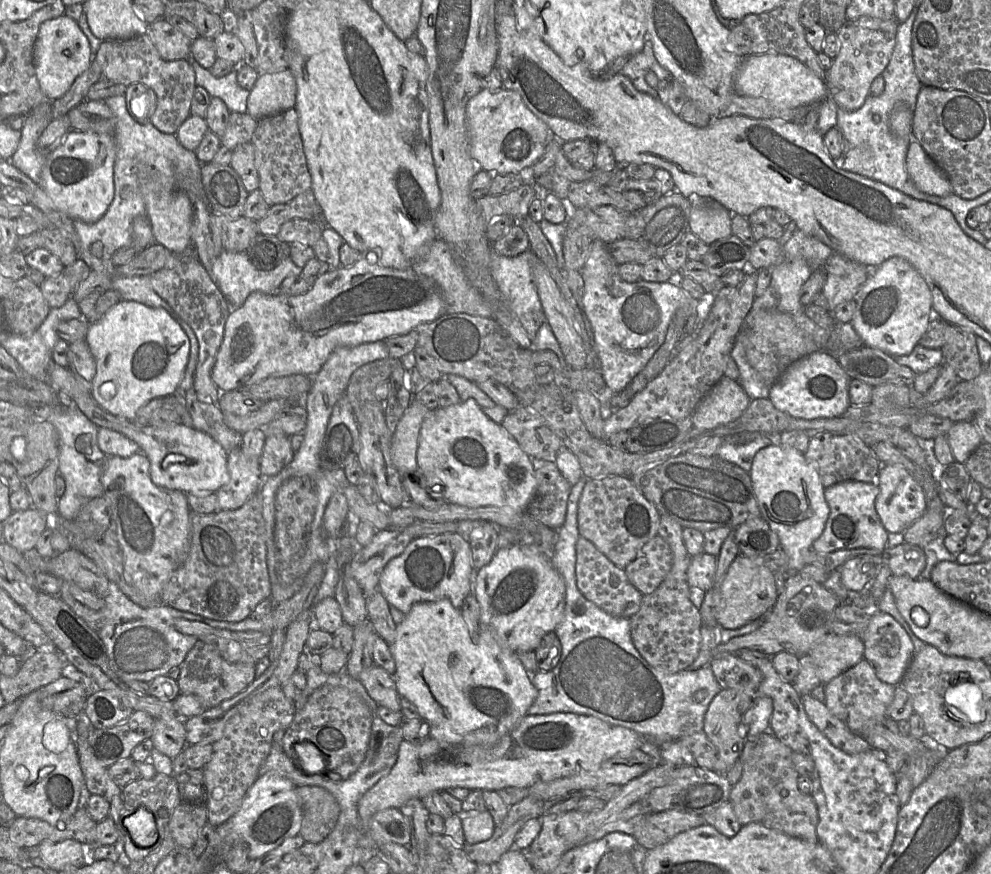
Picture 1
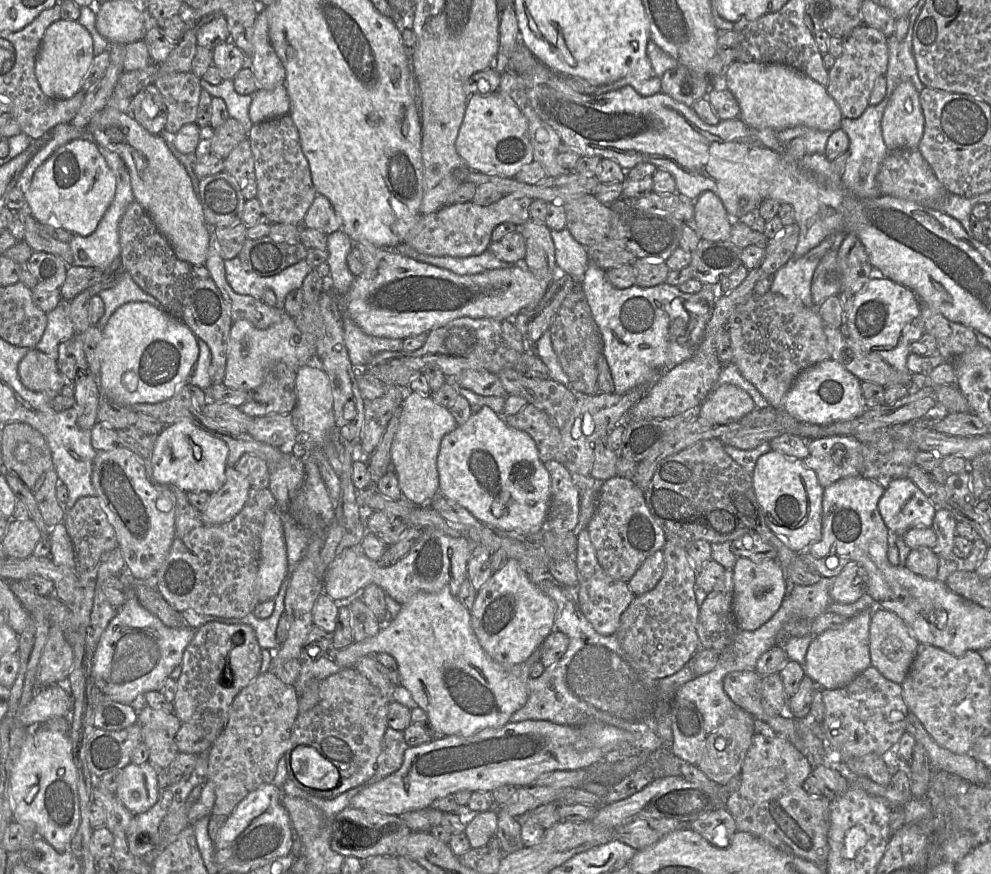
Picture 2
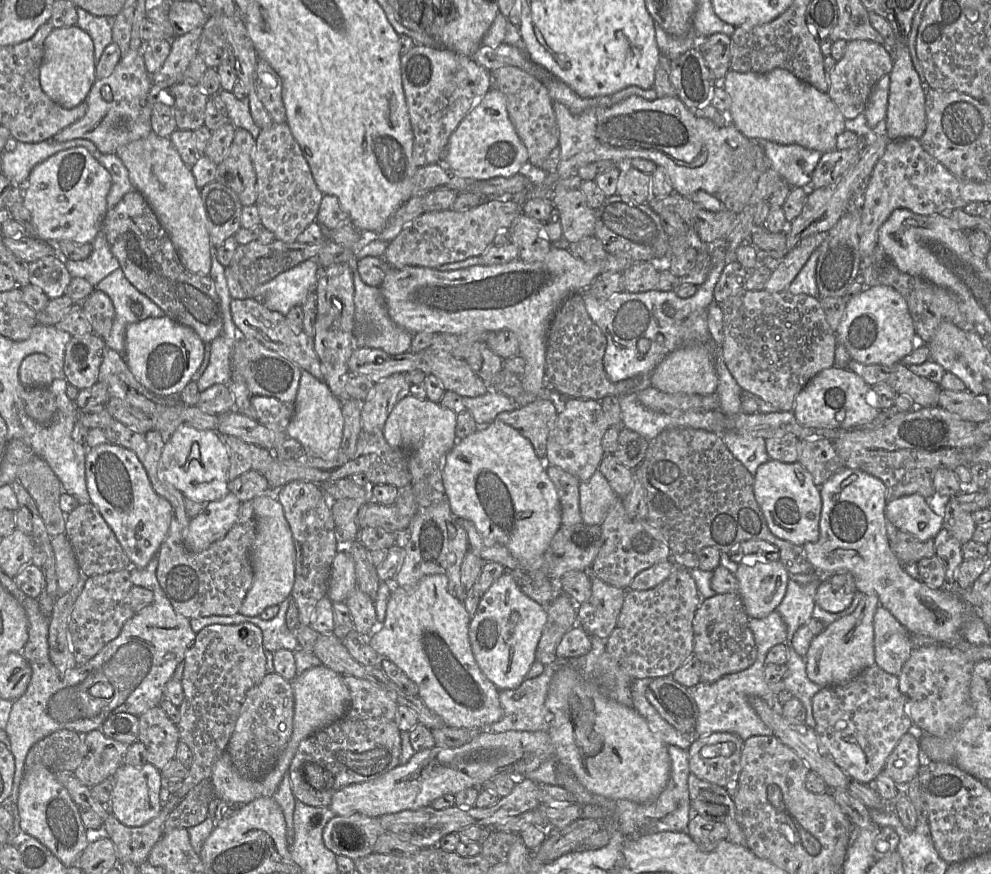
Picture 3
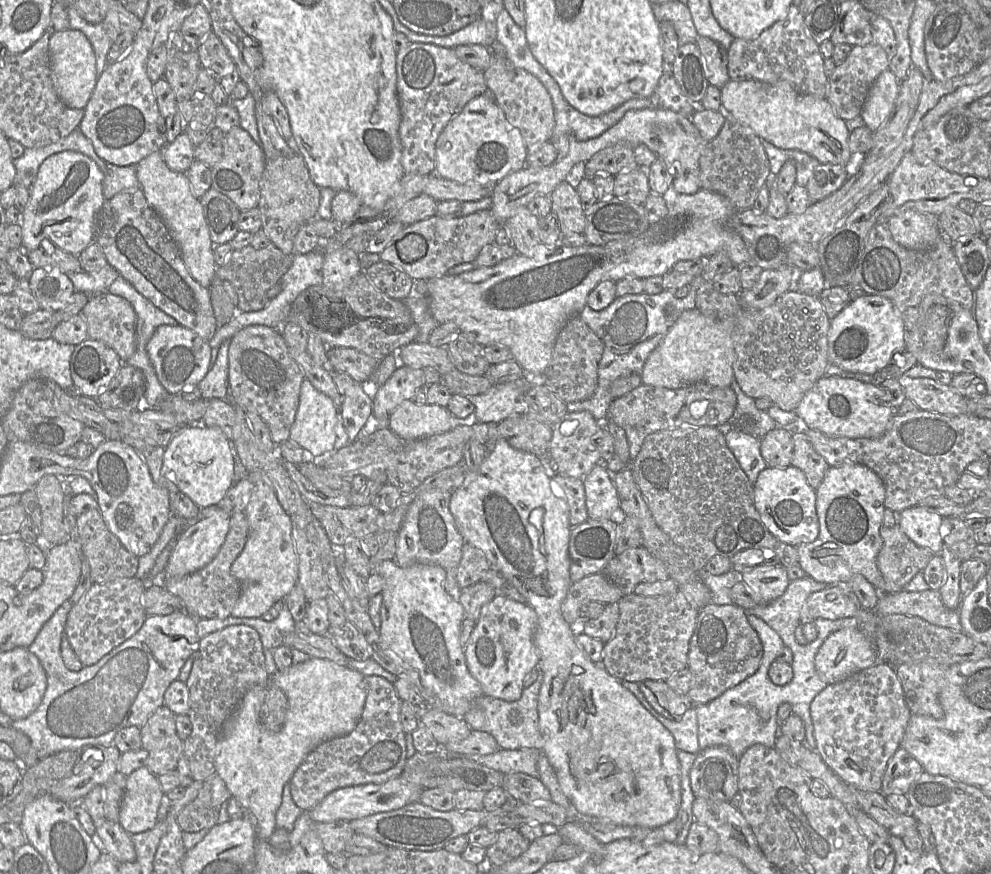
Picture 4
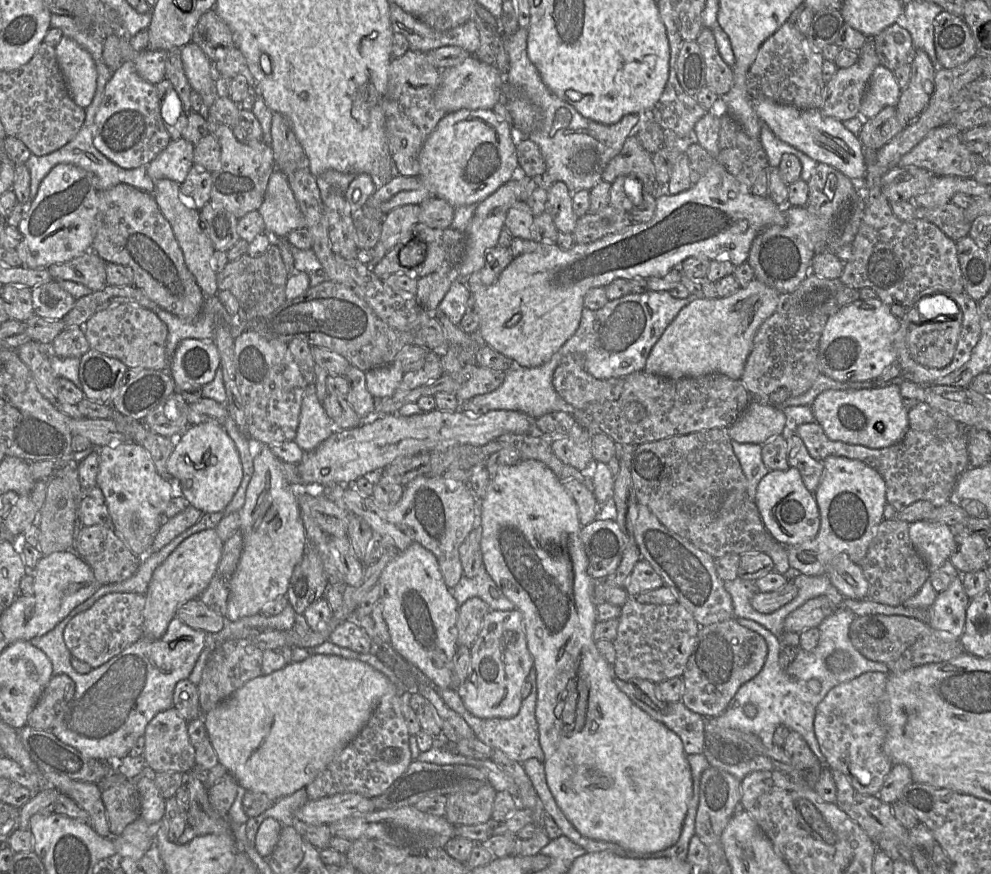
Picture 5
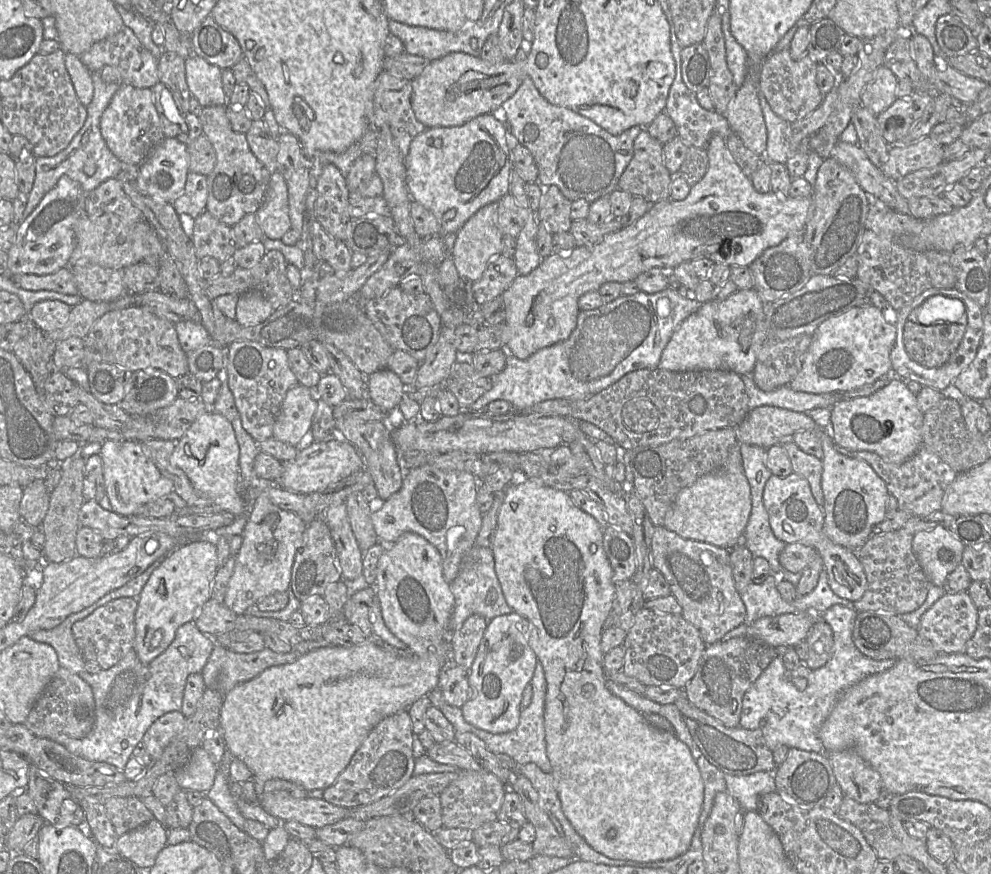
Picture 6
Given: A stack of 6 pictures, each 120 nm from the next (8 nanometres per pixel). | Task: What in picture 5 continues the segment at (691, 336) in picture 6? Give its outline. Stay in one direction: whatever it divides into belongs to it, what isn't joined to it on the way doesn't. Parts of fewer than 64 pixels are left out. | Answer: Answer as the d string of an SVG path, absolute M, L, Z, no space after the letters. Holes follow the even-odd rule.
M753 279L745 288L727 297L714 299L698 298L683 307L666 328L663 335L651 349L644 371L649 374L671 378L701 377L708 374L723 374L733 380L740 380L747 359L753 348L755 335L762 325L777 309L780 294Z

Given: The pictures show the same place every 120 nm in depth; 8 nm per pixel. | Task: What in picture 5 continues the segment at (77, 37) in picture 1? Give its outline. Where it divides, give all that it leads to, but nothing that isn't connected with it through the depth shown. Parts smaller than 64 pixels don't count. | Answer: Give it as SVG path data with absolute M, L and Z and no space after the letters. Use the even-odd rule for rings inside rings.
M64 35L55 46L55 52L71 98L79 107L87 108L97 85L97 70L91 55Z

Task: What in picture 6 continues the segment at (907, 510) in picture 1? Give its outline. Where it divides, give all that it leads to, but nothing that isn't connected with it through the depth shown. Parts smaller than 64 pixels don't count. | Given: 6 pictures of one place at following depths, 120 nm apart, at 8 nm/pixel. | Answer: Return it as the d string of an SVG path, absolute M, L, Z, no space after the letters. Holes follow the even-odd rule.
M937 526L915 533L912 548L928 580L942 587L947 576L961 564L965 545L946 528Z

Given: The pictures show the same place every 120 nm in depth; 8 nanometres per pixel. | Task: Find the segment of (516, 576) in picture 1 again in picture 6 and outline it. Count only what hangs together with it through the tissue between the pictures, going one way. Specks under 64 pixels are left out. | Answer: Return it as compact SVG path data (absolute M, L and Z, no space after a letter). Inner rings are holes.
M512 611L488 621L469 671L469 697L461 707L465 721L494 734L516 729L522 710L523 691L531 682L537 659L529 645L528 623L525 618Z

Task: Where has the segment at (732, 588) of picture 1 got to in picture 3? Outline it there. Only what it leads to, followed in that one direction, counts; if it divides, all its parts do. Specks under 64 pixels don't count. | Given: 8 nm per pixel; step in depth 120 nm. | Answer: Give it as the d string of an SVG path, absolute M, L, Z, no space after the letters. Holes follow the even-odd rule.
M759 561L753 564L740 563L735 573L739 583L738 594L749 618L761 619L775 611L785 596L790 574L778 561Z

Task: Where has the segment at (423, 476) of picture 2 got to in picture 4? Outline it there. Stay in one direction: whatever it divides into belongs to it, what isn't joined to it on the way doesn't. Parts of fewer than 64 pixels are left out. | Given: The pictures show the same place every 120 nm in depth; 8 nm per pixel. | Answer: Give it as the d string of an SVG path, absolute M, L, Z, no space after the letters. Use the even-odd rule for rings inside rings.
M407 400L393 411L388 428L402 439L417 439L448 432L468 421L455 417L445 407Z

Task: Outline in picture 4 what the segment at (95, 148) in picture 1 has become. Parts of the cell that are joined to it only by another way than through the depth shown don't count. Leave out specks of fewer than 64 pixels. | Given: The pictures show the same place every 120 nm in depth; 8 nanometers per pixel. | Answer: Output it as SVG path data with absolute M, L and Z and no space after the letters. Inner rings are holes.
M62 151L60 153L54 154L48 158L46 158L39 167L36 179L33 183L33 186L30 190L30 197L26 207L21 214L20 226L22 228L22 245L21 248L24 251L30 251L37 249L43 240L48 240L55 247L63 250L64 252L70 253L74 256L78 256L84 249L86 249L91 243L96 241L96 223L97 223L97 215L99 214L105 198L103 195L103 184L104 175L98 165L89 157L75 151Z

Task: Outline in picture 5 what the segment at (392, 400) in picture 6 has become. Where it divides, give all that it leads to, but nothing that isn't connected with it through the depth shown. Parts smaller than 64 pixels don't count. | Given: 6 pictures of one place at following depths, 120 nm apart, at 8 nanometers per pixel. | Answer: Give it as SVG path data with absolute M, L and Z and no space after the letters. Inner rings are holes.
M393 362L365 372L366 386L373 398L392 397L403 378L399 362Z

